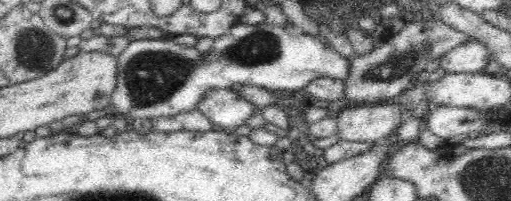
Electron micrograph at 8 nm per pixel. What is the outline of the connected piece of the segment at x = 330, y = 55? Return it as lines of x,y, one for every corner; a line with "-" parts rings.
237,21
227,33
215,37
208,51
200,52
195,45
182,46
173,41
173,36
165,39
137,40
129,45
117,58
117,87
112,93
110,103
117,113
128,120
153,119
154,117
171,117
195,109
203,96
212,89
233,88
235,85
255,85
269,91
281,90
292,93
305,88
307,83
317,77
329,77
339,80
347,78
347,58
339,55
327,42
303,32
272,25
266,21
256,25

